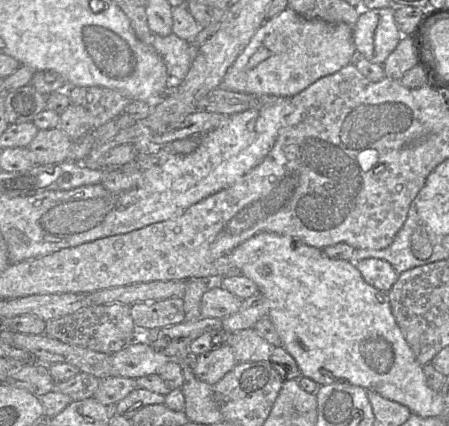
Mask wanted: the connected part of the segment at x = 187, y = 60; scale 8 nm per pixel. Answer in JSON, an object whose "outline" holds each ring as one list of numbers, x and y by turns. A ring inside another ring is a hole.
{"outline":[[173,32,167,36,154,34,153,48,165,63,171,82,186,77,198,49]]}

